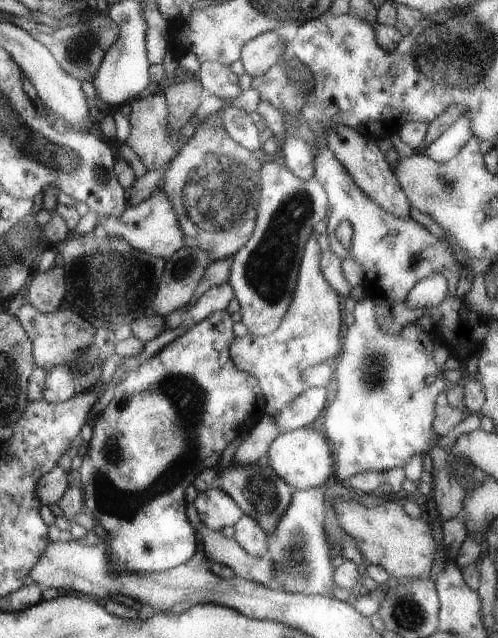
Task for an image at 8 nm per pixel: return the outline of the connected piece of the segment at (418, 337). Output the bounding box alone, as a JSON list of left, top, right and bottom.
[322,298,448,481]

